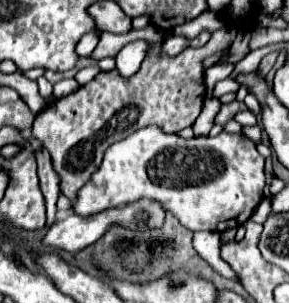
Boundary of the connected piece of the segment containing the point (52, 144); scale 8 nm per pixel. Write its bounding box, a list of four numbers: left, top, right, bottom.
[32,24,236,200]

